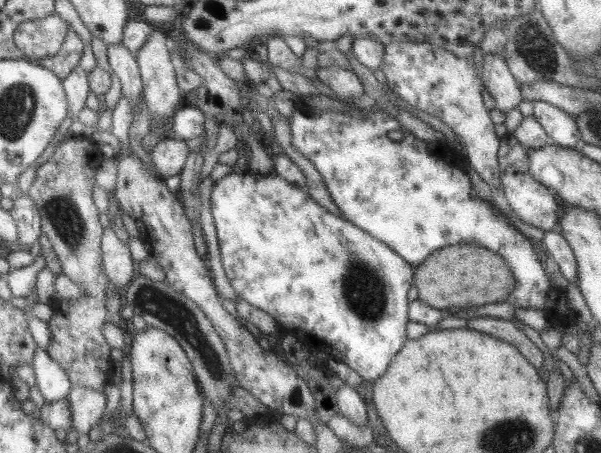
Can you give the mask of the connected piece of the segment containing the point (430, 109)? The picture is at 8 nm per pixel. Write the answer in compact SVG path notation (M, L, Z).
M404 39L384 47L380 71L385 75L387 89L408 105L440 119L441 123L452 129L466 151L461 163L473 169L490 188L501 189L497 166L499 137L494 134L494 123L482 104L482 90L485 87L470 59L458 58L423 42Z

